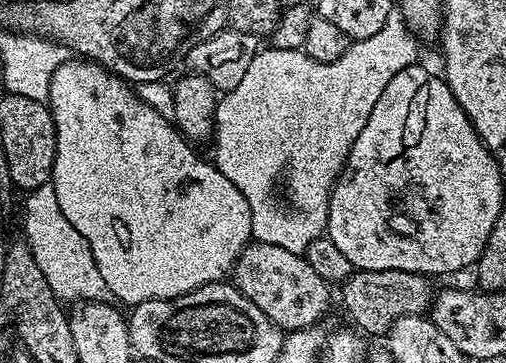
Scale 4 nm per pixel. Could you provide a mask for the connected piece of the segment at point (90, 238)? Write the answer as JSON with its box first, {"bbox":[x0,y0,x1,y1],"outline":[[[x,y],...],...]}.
{"bbox":[46,57,252,305],"outline":[[[83,57],[69,58],[52,74],[46,102],[56,126],[56,156],[50,182],[54,193],[58,193],[58,206],[62,209],[62,217],[66,217],[66,221],[70,221],[70,225],[74,225],[74,229],[86,237],[86,245],[90,245],[90,253],[94,253],[98,273],[102,273],[102,281],[106,281],[109,296],[113,300],[121,299],[127,305],[135,305],[151,299],[173,299],[207,283],[221,282],[227,276],[224,274],[227,271],[229,274],[235,268],[236,258],[252,239],[250,205],[246,205],[246,197],[242,197],[238,185],[234,185],[234,181],[226,181],[215,162],[207,158],[204,160],[196,152],[199,150],[176,130],[173,120],[165,112],[146,105],[146,101],[142,101],[139,94],[120,76]]]}

